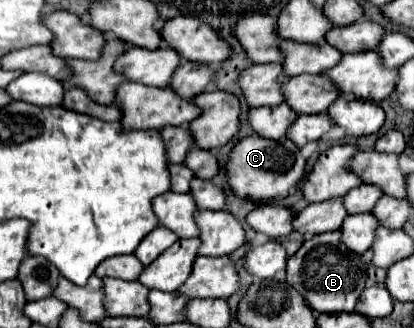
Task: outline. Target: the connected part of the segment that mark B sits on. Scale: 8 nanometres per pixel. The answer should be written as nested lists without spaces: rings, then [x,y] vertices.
[[[340,230],[316,234],[288,258],[288,284],[292,284],[316,312],[352,312],[362,290],[366,288],[372,252],[356,254],[340,242],[340,236]]]

